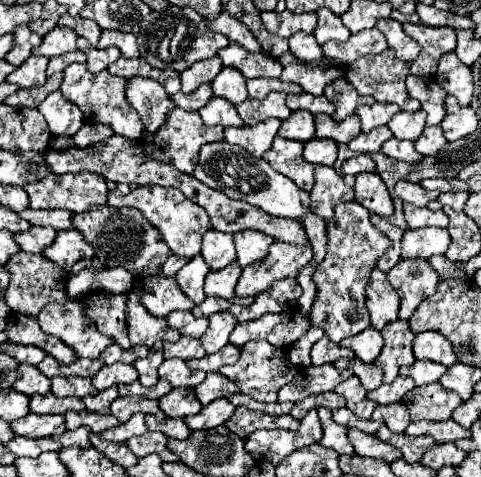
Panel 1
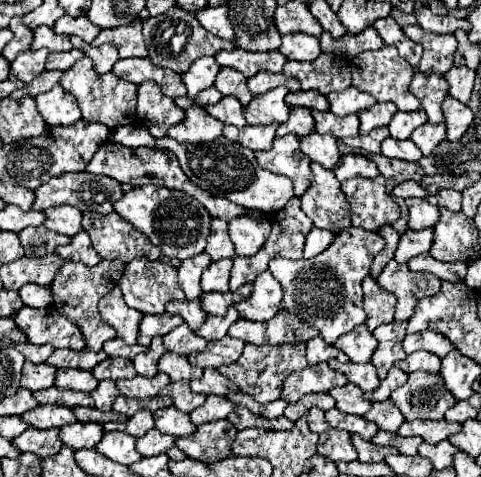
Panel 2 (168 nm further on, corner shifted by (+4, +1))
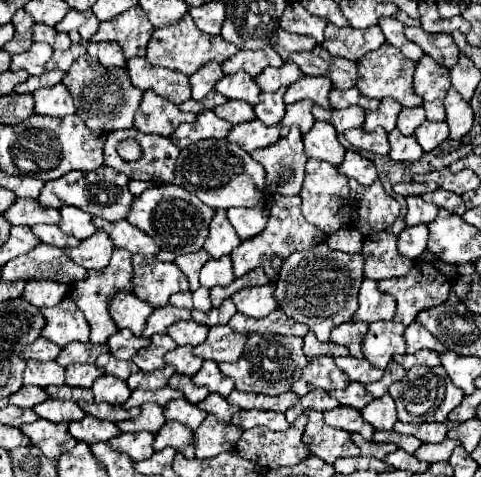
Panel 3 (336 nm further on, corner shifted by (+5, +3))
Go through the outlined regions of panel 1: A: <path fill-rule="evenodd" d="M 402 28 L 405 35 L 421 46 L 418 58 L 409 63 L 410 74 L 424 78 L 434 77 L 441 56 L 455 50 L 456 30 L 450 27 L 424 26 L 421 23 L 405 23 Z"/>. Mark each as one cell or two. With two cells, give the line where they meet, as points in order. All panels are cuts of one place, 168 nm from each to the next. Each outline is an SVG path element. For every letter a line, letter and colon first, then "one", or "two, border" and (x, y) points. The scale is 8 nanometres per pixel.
A: one

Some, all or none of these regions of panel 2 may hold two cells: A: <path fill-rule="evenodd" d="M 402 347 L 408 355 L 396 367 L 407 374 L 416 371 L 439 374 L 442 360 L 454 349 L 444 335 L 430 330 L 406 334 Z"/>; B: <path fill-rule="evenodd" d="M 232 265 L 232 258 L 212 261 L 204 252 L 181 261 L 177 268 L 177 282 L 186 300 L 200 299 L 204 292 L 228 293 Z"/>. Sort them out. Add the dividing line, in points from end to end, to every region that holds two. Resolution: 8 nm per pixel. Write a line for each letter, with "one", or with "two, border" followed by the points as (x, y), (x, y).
A: two, border (408, 354), (424, 349), (434, 353), (441, 360)
B: two, border (212, 261), (200, 275), (199, 285), (204, 291)

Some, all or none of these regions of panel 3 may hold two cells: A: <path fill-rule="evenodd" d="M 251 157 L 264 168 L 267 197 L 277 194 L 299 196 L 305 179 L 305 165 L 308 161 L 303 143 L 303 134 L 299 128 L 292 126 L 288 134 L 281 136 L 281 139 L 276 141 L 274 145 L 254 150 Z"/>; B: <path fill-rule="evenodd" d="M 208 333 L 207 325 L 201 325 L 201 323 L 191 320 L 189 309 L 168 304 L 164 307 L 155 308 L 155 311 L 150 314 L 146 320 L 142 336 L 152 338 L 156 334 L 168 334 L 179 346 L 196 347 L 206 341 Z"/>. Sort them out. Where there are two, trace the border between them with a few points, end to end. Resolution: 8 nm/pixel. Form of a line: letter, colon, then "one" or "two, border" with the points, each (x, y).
A: one
B: two, border (190, 320), (183, 319), (170, 324), (166, 329), (167, 333)

